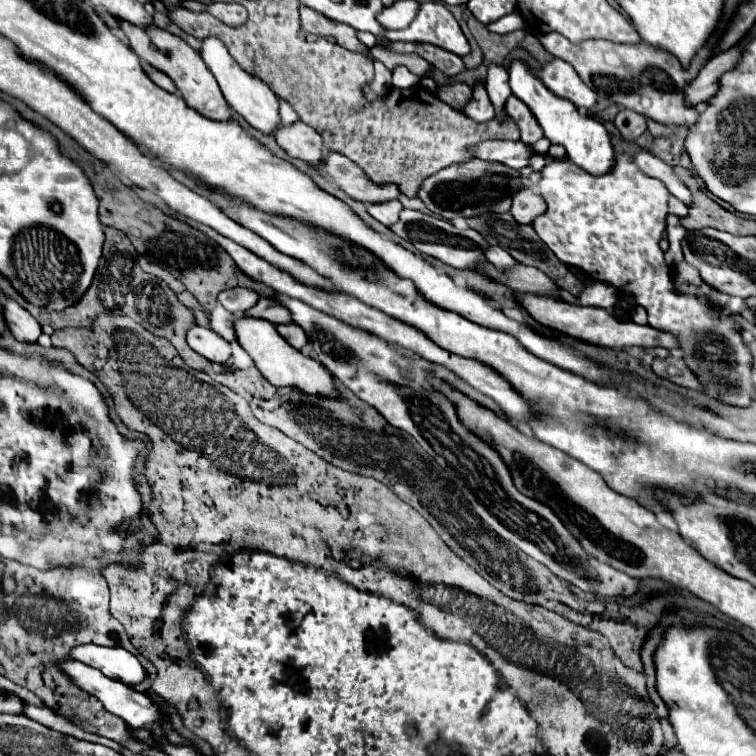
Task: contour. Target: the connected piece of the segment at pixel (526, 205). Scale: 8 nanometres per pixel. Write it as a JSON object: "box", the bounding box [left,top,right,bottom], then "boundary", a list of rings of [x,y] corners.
{"box":[512,189,546,223],"boundary":[[[520,189],[518,193],[516,193],[516,199],[514,199],[514,203],[512,203],[512,215],[516,217],[516,221],[518,223],[532,223],[538,215],[542,215],[546,211],[546,203],[544,203],[544,199],[538,195],[538,193],[534,193],[532,189]]]}

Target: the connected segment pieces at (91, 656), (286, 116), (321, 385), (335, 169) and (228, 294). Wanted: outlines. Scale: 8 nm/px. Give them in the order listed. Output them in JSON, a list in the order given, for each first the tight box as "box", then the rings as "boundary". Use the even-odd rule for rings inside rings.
[{"box":[70,645,146,685],"boundary":[[[80,645],[70,651],[70,657],[82,661],[106,677],[122,681],[124,685],[136,685],[146,679],[146,669],[136,655],[124,647],[100,647],[100,645]]]},{"box":[277,97,299,125],"boundary":[[[279,97],[277,99],[279,102],[279,115],[281,122],[284,125],[289,125],[290,123],[297,121],[299,119],[298,115],[291,105]]]},{"box":[234,315,338,397],"boundary":[[[240,315],[234,319],[234,331],[236,331],[236,339],[238,339],[240,347],[252,357],[256,369],[272,385],[276,385],[276,387],[294,385],[294,387],[300,387],[308,395],[338,397],[338,391],[332,383],[332,375],[316,359],[302,355],[288,341],[284,341],[282,335],[276,331],[276,327],[272,323],[268,323],[266,319],[252,319],[248,315]]]},{"box":[320,151,400,203],"boundary":[[[328,151],[320,163],[322,175],[330,177],[346,195],[362,203],[386,203],[398,199],[400,189],[394,183],[376,185],[356,163],[340,153]]]},{"box":[218,287,260,315],"boundary":[[[232,287],[218,295],[218,301],[234,315],[240,315],[258,303],[260,295],[250,287]]]}]

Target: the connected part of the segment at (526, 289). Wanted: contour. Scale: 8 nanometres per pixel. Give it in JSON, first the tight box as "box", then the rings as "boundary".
{"box":[478,261,562,301],"boundary":[[[484,261],[478,271],[484,271],[488,273],[492,279],[512,287],[514,291],[518,293],[534,293],[534,295],[548,295],[550,299],[556,299],[560,301],[562,299],[562,289],[548,277],[544,275],[542,271],[534,269],[534,267],[526,267],[526,265],[516,265],[512,271],[506,271],[506,273],[500,273],[496,271],[496,267],[488,267],[488,263]]]}

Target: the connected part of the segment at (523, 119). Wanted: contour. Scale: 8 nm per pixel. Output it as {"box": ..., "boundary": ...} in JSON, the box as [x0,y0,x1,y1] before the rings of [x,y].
{"box":[506,94,544,143],"boundary":[[[514,94],[510,95],[506,101],[506,111],[518,123],[520,133],[522,133],[522,141],[534,143],[534,141],[540,141],[544,137],[542,127],[538,125],[538,121],[532,115],[532,111]]]}

